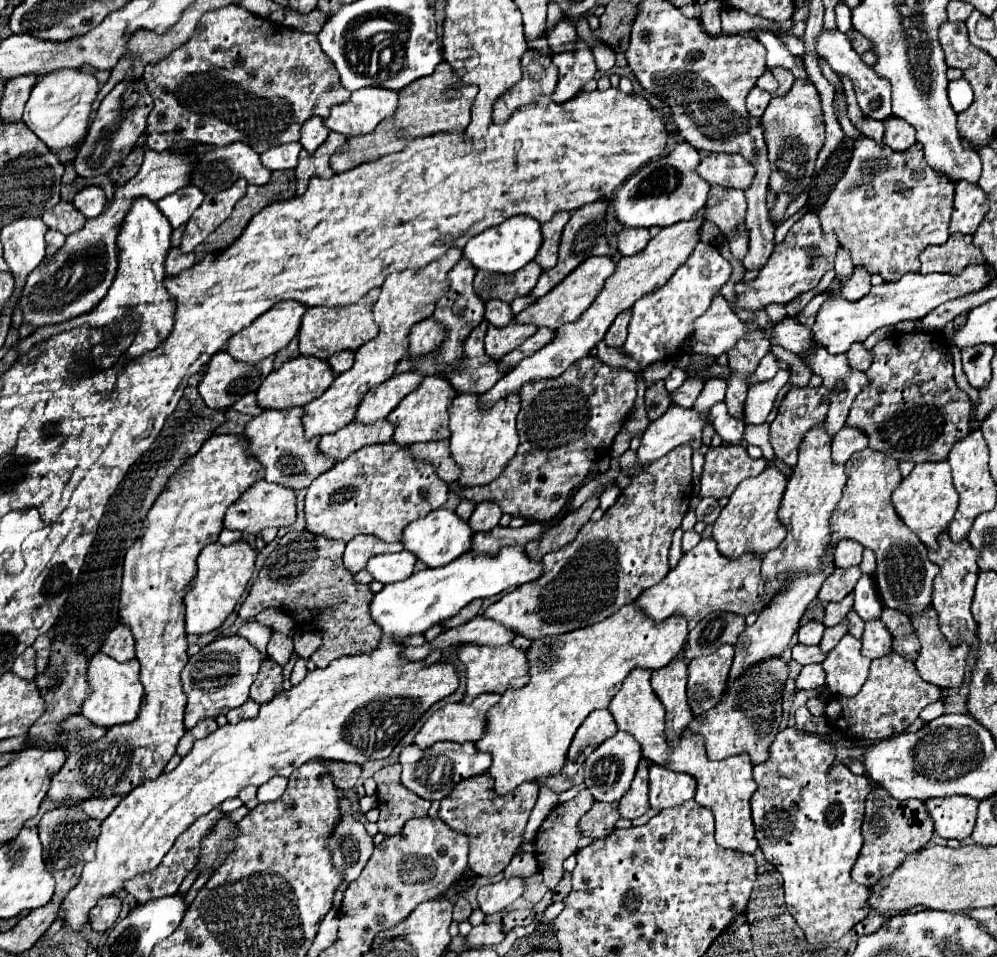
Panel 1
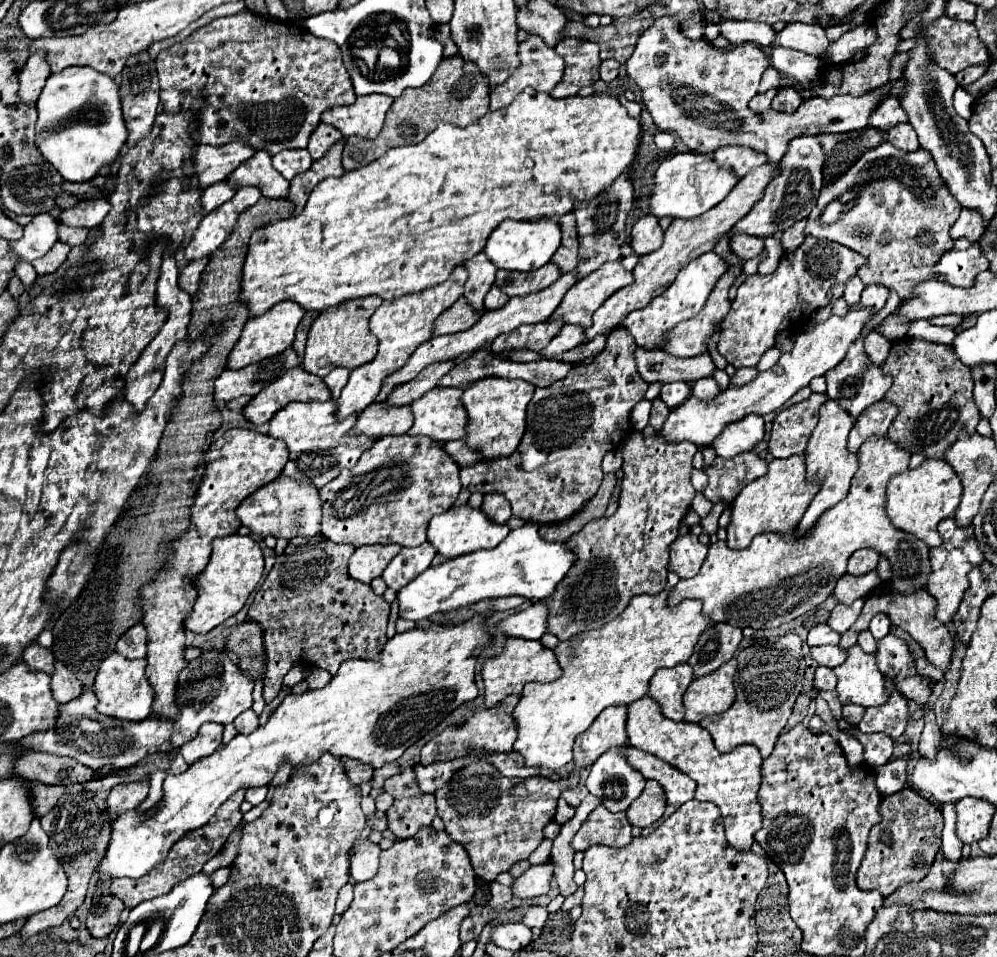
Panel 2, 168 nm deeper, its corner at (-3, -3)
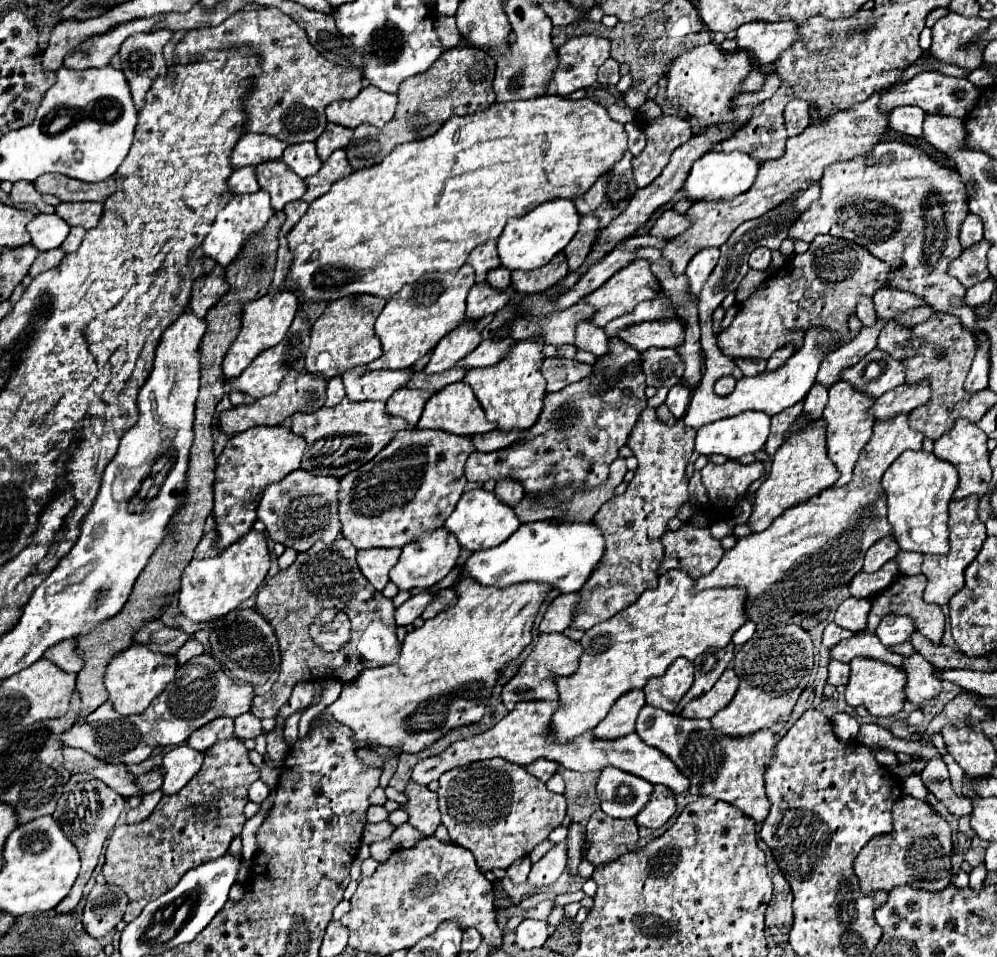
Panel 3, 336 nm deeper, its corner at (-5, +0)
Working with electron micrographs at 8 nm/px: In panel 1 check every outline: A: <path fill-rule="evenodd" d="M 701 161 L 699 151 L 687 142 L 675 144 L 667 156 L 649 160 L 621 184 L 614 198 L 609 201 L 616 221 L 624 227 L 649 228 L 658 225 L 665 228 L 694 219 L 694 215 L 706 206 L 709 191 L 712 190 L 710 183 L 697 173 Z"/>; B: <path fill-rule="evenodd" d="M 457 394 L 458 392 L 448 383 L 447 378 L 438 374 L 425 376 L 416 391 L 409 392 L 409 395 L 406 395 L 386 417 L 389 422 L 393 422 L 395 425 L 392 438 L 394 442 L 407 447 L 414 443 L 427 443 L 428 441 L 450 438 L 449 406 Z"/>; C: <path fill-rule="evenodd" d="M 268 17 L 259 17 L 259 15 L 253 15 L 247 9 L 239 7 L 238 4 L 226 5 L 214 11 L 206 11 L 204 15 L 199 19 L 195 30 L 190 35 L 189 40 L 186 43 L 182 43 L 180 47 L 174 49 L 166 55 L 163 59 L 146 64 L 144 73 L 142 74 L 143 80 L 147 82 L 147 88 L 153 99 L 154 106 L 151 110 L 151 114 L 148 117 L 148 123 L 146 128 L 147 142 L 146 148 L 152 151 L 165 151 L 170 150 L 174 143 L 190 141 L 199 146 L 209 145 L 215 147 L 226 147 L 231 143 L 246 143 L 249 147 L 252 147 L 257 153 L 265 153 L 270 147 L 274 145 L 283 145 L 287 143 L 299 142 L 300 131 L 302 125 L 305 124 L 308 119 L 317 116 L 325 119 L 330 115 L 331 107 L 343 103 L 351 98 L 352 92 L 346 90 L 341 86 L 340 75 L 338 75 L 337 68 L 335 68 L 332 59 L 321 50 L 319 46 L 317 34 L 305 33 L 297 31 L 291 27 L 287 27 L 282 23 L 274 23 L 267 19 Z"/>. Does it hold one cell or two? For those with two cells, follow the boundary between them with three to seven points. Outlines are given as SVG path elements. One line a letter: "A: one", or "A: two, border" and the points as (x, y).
A: one
B: one
C: one

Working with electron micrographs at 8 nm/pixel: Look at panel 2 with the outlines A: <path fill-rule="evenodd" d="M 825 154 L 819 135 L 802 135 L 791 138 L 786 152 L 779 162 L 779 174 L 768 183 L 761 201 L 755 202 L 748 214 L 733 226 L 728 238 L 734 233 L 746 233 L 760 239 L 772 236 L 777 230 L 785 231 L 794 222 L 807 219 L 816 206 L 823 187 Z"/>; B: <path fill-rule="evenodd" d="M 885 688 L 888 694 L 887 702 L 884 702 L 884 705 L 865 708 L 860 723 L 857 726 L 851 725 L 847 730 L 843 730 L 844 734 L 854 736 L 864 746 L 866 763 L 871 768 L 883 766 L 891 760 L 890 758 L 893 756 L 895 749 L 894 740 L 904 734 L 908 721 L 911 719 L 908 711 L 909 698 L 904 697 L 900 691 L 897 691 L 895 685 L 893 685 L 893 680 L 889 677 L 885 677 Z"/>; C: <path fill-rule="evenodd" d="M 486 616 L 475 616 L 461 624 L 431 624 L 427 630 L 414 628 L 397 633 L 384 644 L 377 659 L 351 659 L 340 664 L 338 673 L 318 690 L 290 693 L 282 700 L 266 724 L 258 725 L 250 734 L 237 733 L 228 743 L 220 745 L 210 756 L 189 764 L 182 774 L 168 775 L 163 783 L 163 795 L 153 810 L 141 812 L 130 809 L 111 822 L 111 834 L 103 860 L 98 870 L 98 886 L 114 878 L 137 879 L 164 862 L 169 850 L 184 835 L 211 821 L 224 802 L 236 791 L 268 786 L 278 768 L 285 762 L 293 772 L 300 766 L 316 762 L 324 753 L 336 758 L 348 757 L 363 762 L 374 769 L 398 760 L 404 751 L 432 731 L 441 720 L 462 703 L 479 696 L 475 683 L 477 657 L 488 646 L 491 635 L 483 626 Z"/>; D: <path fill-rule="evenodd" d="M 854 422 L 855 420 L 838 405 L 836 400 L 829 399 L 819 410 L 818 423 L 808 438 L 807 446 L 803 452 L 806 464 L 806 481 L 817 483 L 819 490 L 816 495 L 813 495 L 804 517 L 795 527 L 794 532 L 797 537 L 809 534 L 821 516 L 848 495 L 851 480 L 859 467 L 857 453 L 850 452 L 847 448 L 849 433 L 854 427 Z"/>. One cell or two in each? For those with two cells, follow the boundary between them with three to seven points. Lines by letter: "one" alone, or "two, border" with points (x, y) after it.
A: one
B: two, border (856, 726), (868, 734), (874, 732), (885, 733), (893, 741)
C: one
D: one

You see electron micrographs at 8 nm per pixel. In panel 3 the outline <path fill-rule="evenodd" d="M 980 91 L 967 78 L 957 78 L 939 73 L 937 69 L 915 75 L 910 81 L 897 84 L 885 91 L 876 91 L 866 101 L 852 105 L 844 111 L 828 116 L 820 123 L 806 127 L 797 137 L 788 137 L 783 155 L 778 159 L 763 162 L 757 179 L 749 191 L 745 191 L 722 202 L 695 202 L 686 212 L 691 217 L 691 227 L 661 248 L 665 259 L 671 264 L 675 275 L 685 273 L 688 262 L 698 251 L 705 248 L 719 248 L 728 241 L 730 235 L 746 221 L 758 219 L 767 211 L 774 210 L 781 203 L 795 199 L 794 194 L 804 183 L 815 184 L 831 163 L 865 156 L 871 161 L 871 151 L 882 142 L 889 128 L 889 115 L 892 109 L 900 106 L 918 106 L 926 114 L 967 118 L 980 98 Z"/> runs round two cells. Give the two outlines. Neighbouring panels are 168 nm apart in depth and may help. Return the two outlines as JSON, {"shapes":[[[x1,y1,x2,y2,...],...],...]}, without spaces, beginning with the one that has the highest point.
{"shapes":[[[937,69,915,75,910,81,897,84,884,91,881,95,881,110,891,111,900,106,918,106,926,114,955,117,957,119,967,118,970,111,974,110,980,98,980,91,976,89,967,78,957,78,939,73]],[[883,90,876,91,866,101,856,103,844,111,838,111,820,123,810,124,801,135,788,137,783,155,778,159,763,162,757,179,749,191,722,202,695,202,685,214,691,217,691,227,675,238,669,239,668,244,661,248,665,259,671,264,671,271,675,275,685,273,688,262,698,251,721,247,742,223,758,219,781,203,795,199,794,194,799,192,798,189,802,189,804,183,817,183,831,163,859,156,865,156,870,162,871,151,877,143,882,142,882,137,889,128,891,111,881,110,880,101,883,93]]]}

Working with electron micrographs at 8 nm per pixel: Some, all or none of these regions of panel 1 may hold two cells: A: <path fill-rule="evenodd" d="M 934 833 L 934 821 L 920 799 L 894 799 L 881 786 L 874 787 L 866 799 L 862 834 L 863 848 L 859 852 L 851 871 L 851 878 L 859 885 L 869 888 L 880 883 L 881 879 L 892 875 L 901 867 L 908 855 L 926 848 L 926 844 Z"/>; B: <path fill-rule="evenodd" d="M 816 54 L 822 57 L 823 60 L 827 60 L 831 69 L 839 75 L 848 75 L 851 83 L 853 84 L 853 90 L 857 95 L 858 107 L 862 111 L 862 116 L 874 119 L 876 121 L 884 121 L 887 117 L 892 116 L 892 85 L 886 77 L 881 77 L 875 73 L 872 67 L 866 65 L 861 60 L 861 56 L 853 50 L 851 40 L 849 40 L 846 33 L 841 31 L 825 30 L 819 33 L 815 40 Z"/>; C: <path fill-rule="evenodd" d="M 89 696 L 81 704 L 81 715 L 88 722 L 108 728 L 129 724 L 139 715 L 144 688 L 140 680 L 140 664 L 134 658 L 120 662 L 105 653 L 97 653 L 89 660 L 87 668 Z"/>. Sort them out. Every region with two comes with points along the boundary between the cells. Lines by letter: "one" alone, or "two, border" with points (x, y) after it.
A: one
B: one
C: one

